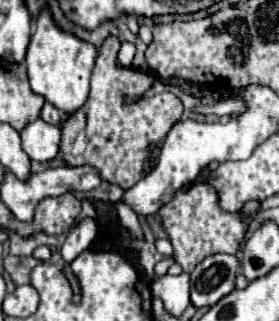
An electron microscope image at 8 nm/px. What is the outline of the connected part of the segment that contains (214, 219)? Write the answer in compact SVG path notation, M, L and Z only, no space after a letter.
M192 183L186 189L180 189L174 193L174 197L164 203L158 211L162 227L174 247L174 261L186 271L192 273L192 269L206 257L216 253L236 253L240 249L240 243L246 235L246 225L240 221L242 213L256 213L258 201L250 201L244 205L240 213L228 213L222 211L218 205L218 195L214 189L206 183Z

